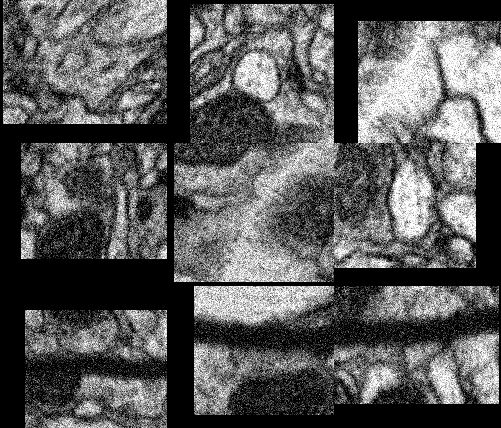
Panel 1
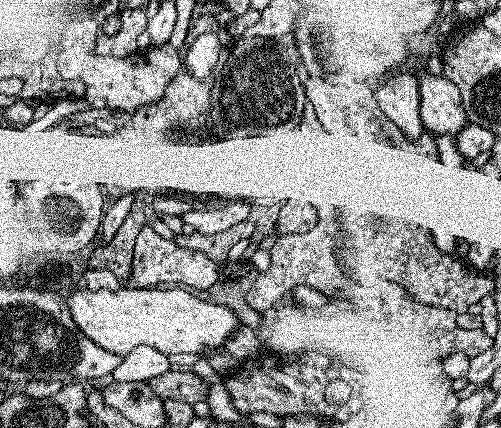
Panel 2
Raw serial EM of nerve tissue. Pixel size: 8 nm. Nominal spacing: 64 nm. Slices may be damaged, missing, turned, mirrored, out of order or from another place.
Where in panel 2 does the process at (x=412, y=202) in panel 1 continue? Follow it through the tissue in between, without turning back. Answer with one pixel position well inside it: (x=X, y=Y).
(x=399, y=101)

